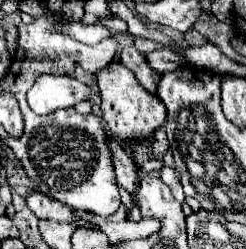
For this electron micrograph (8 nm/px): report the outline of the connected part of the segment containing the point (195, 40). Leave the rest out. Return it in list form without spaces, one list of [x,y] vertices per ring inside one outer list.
[[[190,28],[190,32],[184,32],[182,38],[184,38],[186,46],[204,46],[204,44],[210,44],[210,40],[206,36],[202,36],[196,28]]]

